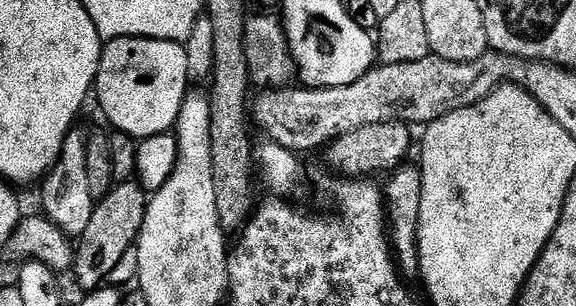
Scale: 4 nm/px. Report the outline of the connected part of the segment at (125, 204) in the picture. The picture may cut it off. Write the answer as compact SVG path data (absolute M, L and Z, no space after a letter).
M124 180L116 183L111 192L96 203L93 218L89 218L85 234L77 238L75 249L73 277L83 290L104 287L110 281L117 262L121 262L121 258L132 251L145 222L148 199L149 193L142 184L135 180Z

